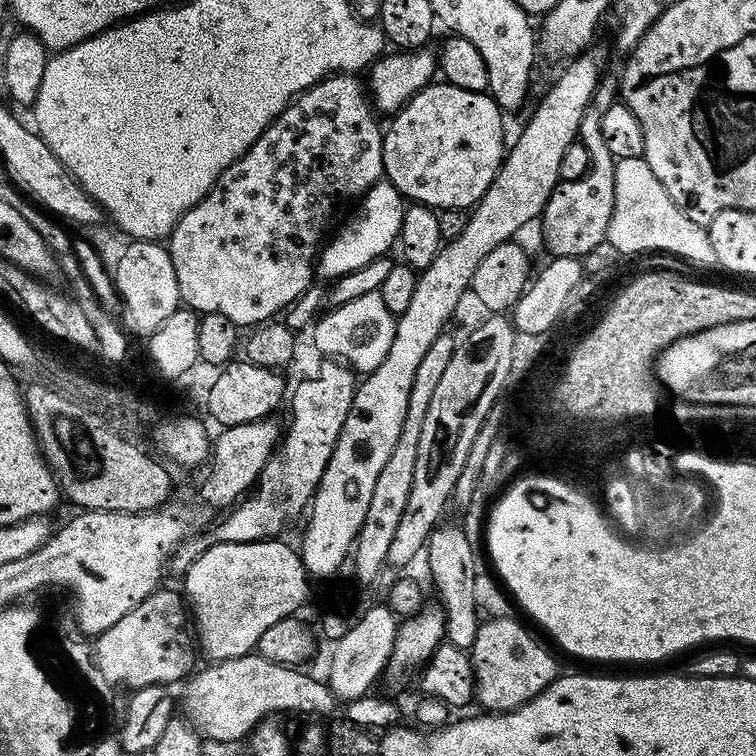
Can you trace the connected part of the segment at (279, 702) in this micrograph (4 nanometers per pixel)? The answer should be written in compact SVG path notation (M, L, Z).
M259 654L217 660L208 665L209 668L196 672L187 681L183 712L205 741L217 740L220 744L243 741L269 714L317 712L324 716L338 707L336 695L323 679L315 680L299 672L299 667L270 662Z

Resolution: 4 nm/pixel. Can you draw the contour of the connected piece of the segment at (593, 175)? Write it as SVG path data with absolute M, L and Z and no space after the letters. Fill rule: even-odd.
M601 75L592 104L582 118L578 137L579 143L584 144L590 154L590 166L582 178L561 180L554 186L538 221L540 236L553 257L585 258L591 254L594 246L608 238L610 218L614 214L614 170L617 159L610 154L610 150L606 150L606 142L602 142L600 119L604 111L618 100L617 77L608 75Z

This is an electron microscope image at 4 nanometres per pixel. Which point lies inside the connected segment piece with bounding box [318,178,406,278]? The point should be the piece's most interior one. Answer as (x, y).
(374, 229)

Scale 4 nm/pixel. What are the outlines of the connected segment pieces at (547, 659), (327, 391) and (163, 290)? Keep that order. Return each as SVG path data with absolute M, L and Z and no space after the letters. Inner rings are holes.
M511 615L492 616L476 629L470 649L476 675L475 699L489 713L511 712L544 692L558 675L556 660Z
M324 362L316 378L302 382L290 393L292 421L288 428L286 424L283 429L282 439L266 462L260 479L256 481L250 494L245 495L225 515L229 516L217 528L197 531L176 548L169 559L168 570L171 575L173 573L178 578L183 577L194 561L214 545L254 543L279 537L279 532L287 526L288 520L294 519L300 511L303 513L309 507L318 482L326 470L326 462L330 462L330 454L334 454L338 434L342 434L342 422L346 422L346 414L350 414L357 383L357 377L348 364Z
M155 240L129 242L114 279L116 292L124 303L124 316L136 336L151 338L160 329L162 322L166 322L166 318L170 318L170 314L181 307L178 274L174 274L174 262L170 262L170 254L163 243Z

